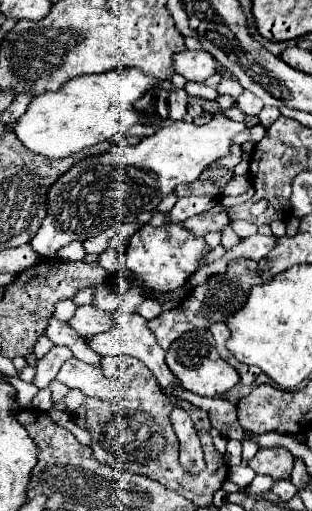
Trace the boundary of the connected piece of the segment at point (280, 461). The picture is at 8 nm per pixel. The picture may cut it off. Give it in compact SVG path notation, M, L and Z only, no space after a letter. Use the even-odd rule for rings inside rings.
M271 447L271 449L259 449L257 455L249 461L249 467L255 469L255 473L269 475L275 481L279 481L279 479L289 479L293 461L295 459L287 449Z

